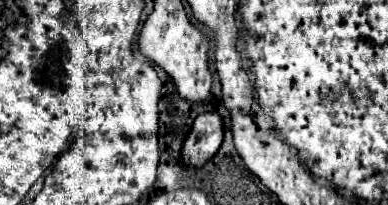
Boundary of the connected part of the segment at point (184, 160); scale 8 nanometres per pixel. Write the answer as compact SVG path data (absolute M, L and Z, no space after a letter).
M205 112L205 114L197 116L197 120L193 122L193 128L183 142L179 162L183 166L199 168L215 156L221 142L223 142L221 116L215 114L215 112L213 114Z

